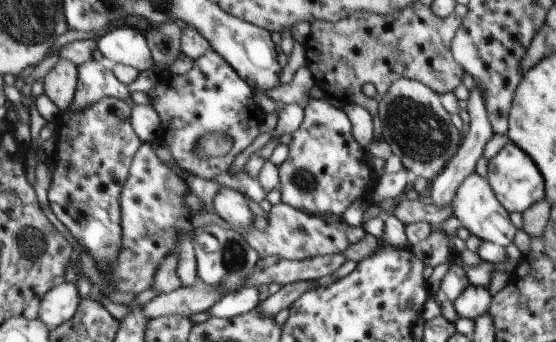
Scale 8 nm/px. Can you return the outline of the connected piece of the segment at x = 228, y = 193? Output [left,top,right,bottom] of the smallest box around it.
[213,187,253,229]

